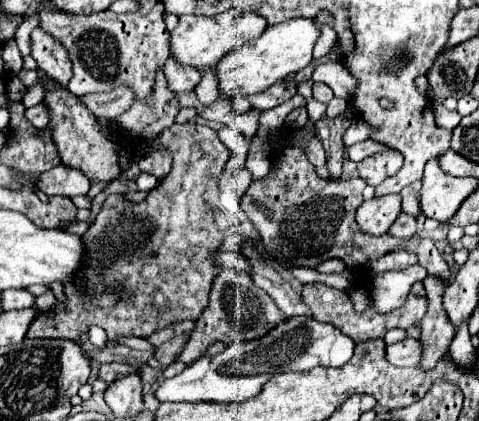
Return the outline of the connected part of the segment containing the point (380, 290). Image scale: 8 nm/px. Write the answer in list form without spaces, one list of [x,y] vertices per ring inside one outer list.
[[[411,265],[401,271],[385,271],[371,275],[371,297],[375,299],[375,309],[387,313],[405,303],[407,293],[415,281],[423,281],[427,271],[421,265]]]

